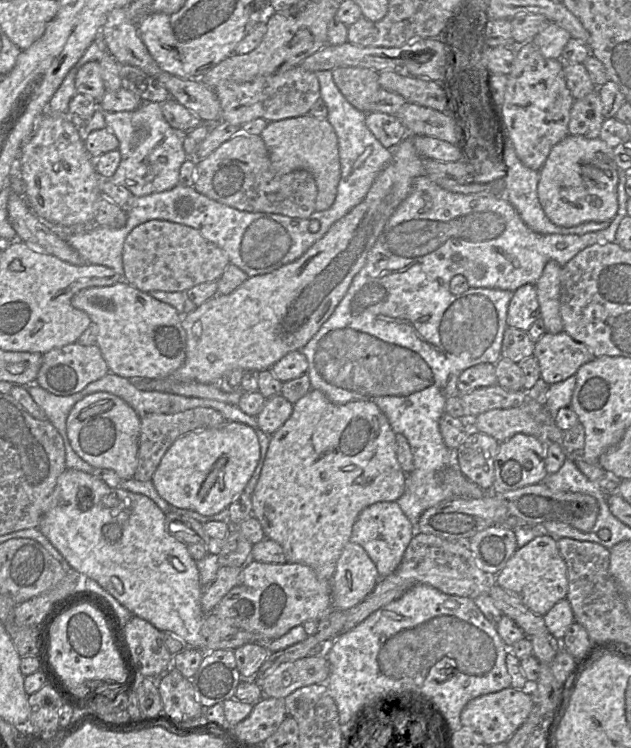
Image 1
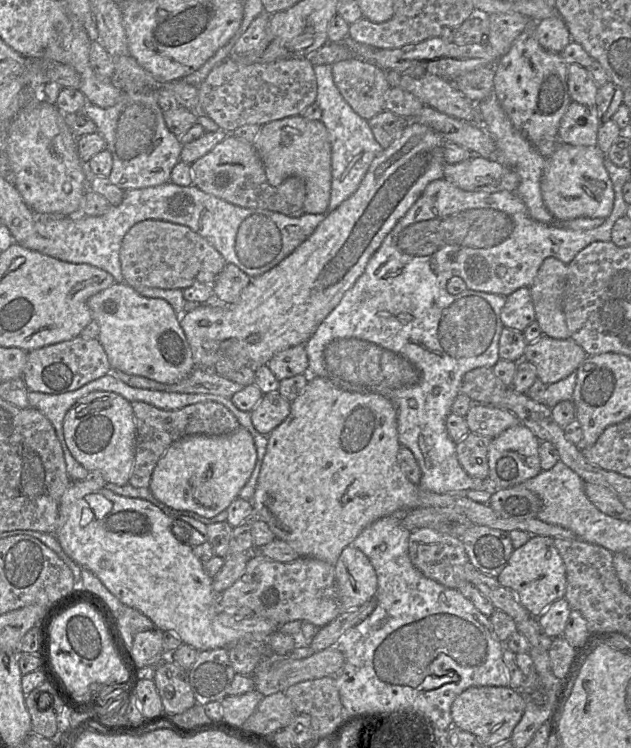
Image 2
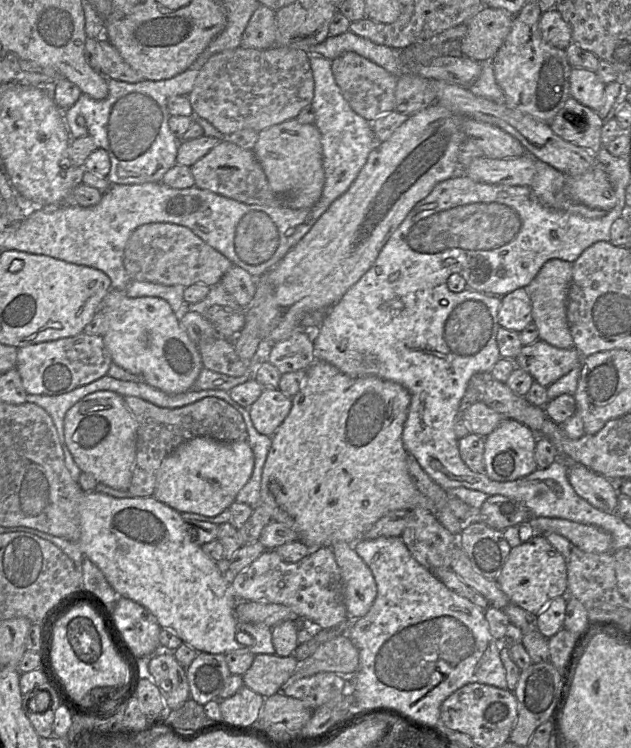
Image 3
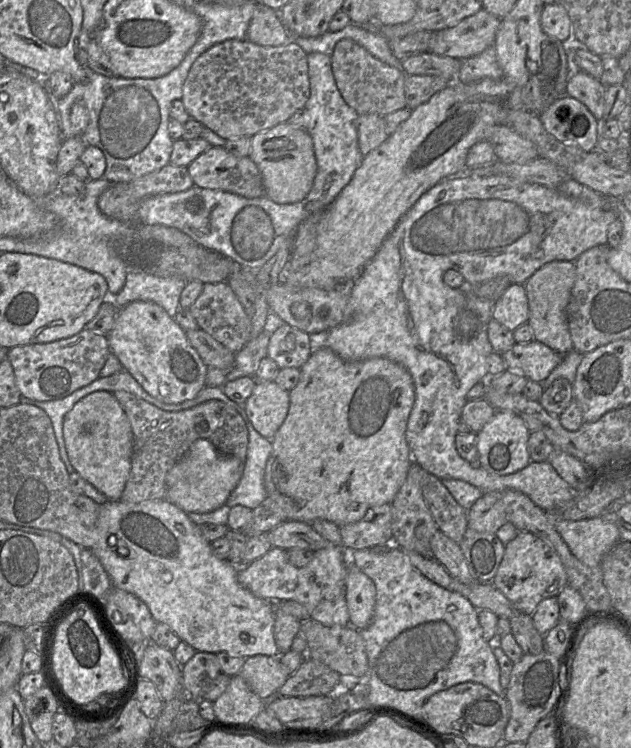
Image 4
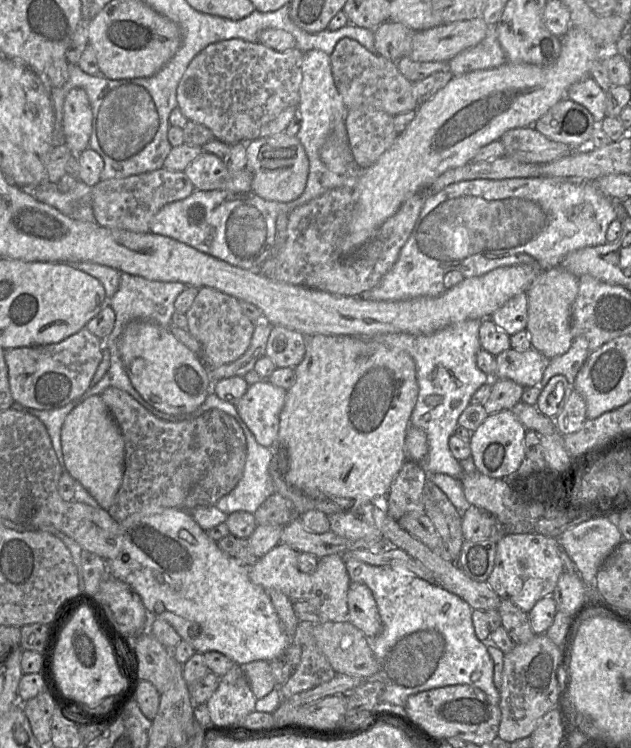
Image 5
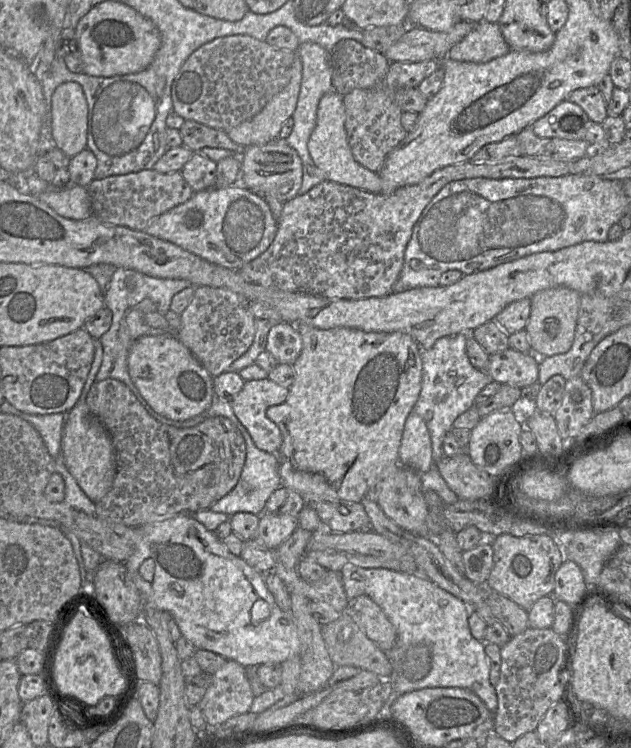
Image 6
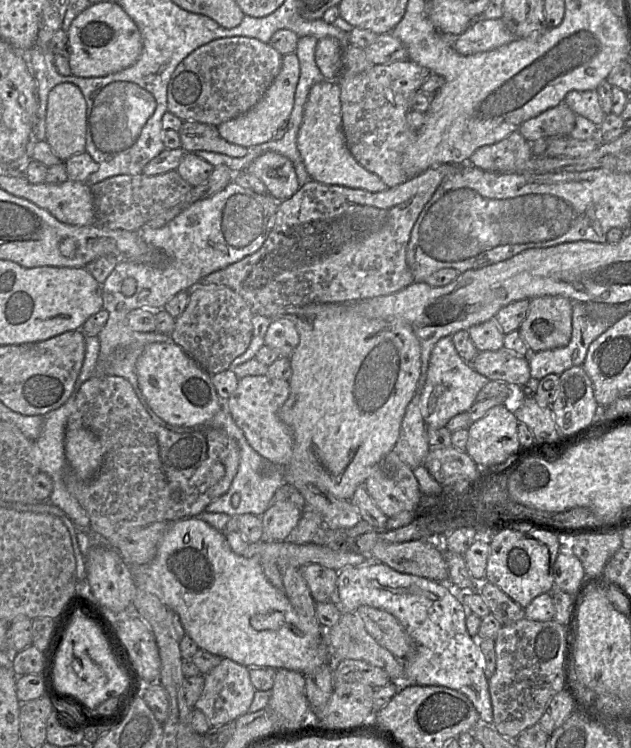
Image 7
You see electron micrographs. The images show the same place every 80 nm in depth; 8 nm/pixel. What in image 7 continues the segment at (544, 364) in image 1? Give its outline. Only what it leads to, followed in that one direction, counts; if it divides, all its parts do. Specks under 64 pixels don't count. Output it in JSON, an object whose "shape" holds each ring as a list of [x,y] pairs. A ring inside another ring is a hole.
{"shape":[[[505,348],[481,351],[470,365],[488,379],[508,385],[523,386],[531,378],[528,358]]]}

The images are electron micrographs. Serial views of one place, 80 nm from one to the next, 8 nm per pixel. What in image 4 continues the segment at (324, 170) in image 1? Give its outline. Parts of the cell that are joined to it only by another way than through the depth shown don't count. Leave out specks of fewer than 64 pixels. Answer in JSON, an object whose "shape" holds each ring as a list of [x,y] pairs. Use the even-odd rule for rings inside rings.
{"shape":[[[281,123],[251,137],[249,157],[259,168],[264,185],[264,196],[279,204],[299,202],[312,188],[317,172],[313,140],[305,128]]]}

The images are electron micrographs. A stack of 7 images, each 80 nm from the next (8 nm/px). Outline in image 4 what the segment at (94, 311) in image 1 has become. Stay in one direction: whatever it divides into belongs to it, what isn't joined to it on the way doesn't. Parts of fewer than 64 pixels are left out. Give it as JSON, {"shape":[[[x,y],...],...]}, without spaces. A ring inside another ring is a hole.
{"shape":[[[134,301],[118,309],[107,340],[123,370],[160,402],[178,404],[194,398],[205,387],[208,367],[190,344],[183,328],[153,302]]]}

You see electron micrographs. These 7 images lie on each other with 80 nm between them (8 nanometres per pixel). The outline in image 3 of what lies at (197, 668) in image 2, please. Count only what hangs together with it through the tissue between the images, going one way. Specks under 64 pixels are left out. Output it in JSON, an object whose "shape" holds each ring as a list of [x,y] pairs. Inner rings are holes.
{"shape":[[[199,652],[186,668],[186,676],[189,684],[190,698],[204,706],[209,701],[218,700],[218,696],[231,673],[226,663],[225,654]]]}

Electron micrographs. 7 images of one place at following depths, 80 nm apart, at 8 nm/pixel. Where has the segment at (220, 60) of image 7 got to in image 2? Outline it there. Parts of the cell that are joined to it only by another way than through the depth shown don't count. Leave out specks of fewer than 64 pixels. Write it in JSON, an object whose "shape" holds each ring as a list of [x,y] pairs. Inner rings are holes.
{"shape":[[[230,56],[215,66],[199,84],[200,105],[205,115],[228,134],[243,125],[262,126],[300,115],[316,101],[317,80],[313,67],[307,57],[242,65]]]}

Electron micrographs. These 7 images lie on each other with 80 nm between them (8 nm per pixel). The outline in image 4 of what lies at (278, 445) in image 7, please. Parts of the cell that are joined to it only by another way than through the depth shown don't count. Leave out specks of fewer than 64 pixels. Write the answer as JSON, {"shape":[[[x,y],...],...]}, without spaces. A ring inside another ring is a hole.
{"shape":[[[256,381],[243,408],[254,429],[271,440],[285,420],[289,405],[288,391],[274,381]]]}

